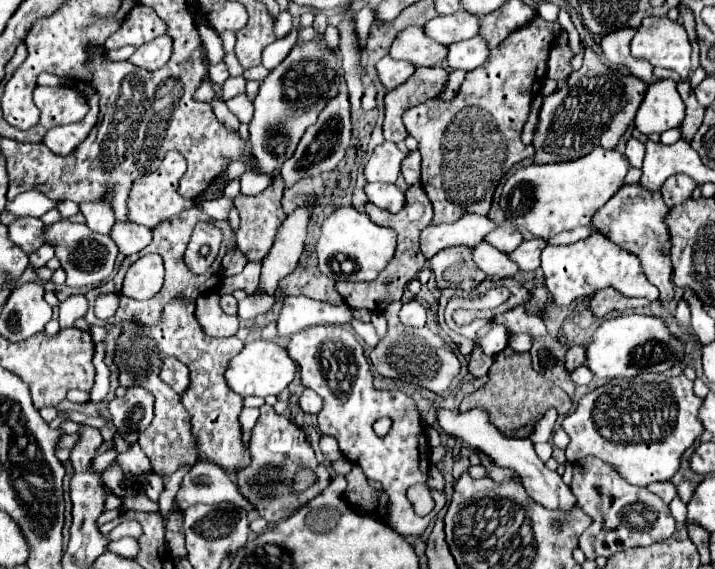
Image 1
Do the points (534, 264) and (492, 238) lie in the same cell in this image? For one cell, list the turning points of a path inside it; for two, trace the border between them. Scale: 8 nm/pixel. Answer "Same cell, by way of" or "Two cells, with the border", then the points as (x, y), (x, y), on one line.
Two cells, with the border (508, 255), (514, 252), (514, 250), (518, 248), (520, 244), (523, 244), (525, 242), (526, 236)

